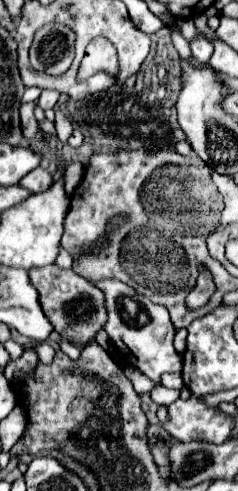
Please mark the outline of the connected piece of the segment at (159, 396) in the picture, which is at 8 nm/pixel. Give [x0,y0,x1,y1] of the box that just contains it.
[150,384,180,406]

